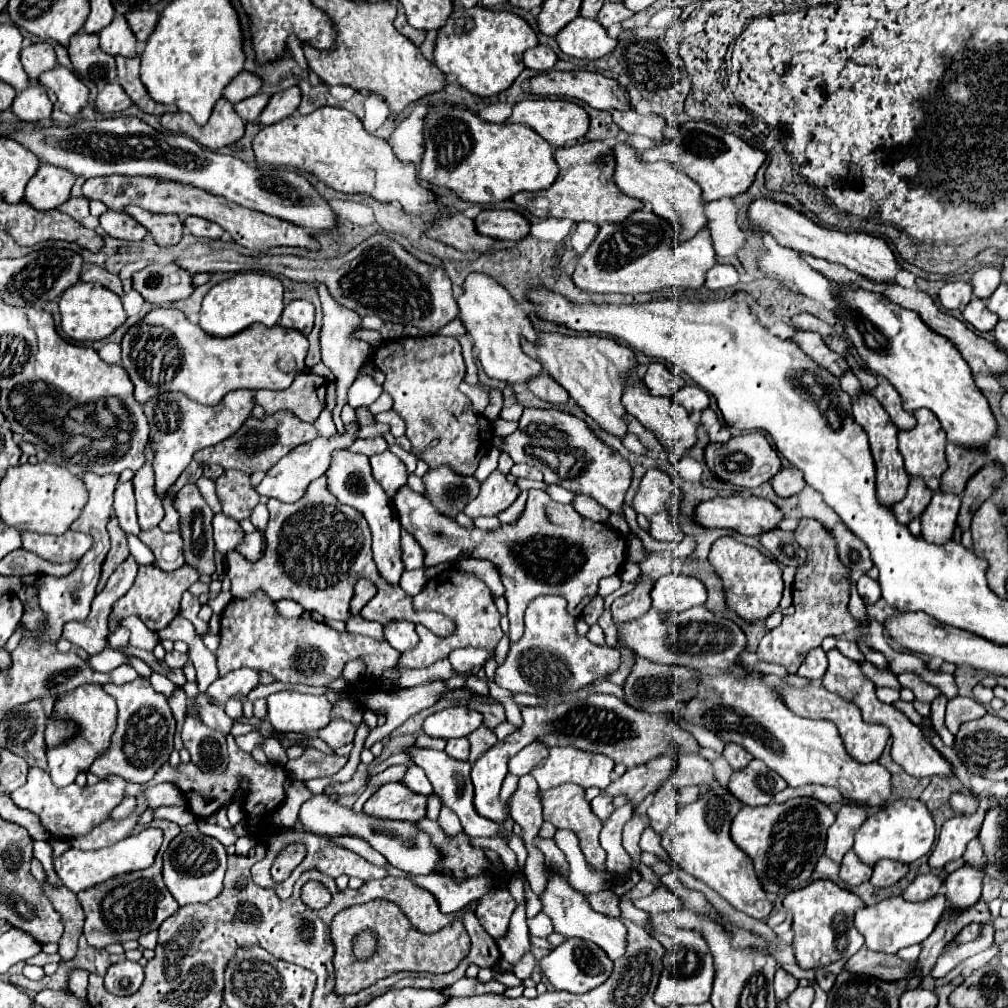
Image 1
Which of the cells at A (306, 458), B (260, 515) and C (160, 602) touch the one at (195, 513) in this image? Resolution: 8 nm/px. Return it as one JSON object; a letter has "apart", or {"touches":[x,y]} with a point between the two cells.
{"A":"apart","B":"apart","C":{"touches":[192,568]}}

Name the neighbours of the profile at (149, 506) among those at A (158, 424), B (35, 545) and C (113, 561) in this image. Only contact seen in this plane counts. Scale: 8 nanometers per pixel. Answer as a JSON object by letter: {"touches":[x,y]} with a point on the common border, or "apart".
{"A":{"touches":[153,482]},"B":"apart","C":"apart"}

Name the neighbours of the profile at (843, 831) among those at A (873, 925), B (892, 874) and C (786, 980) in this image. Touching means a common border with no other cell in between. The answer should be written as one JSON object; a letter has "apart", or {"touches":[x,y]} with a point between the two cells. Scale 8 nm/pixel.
{"A":"apart","B":"apart","C":"apart"}

